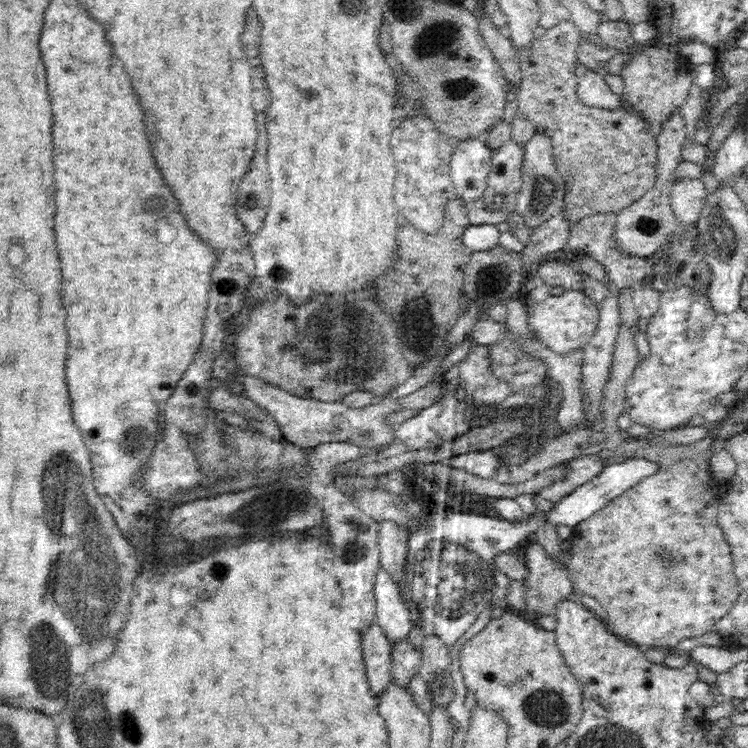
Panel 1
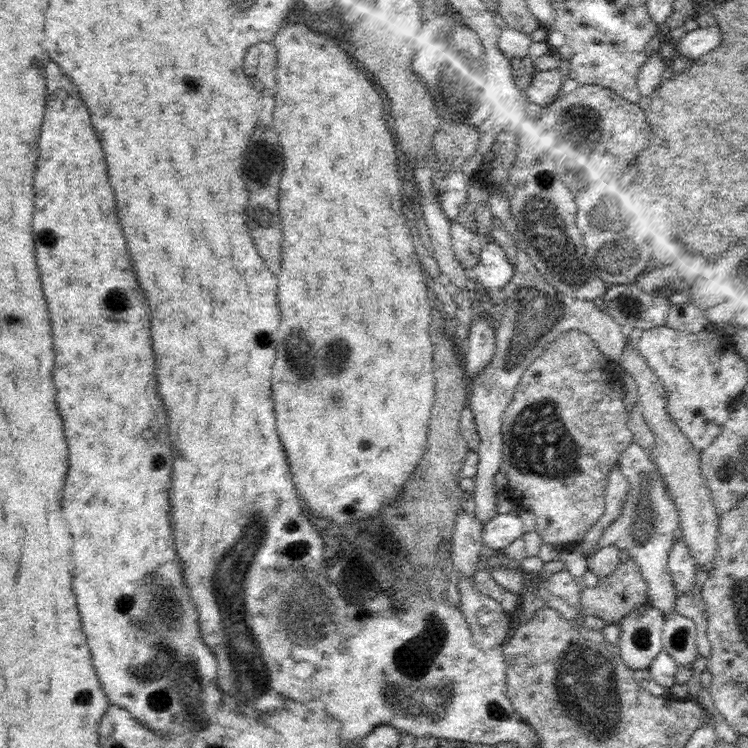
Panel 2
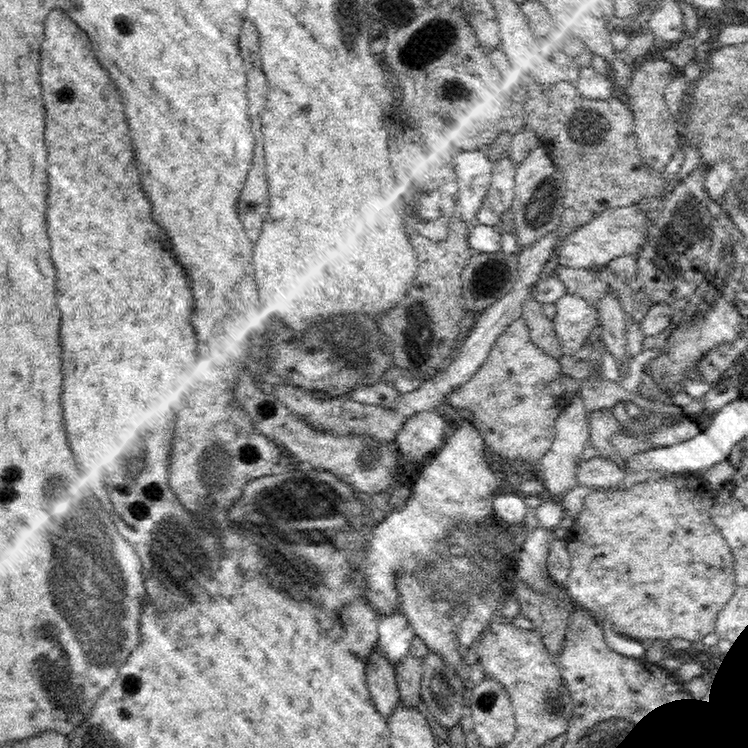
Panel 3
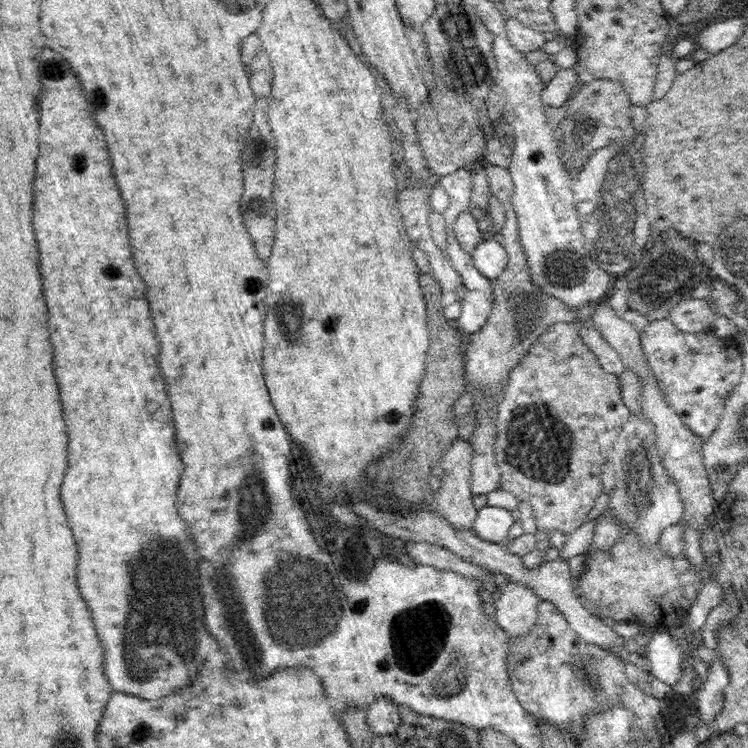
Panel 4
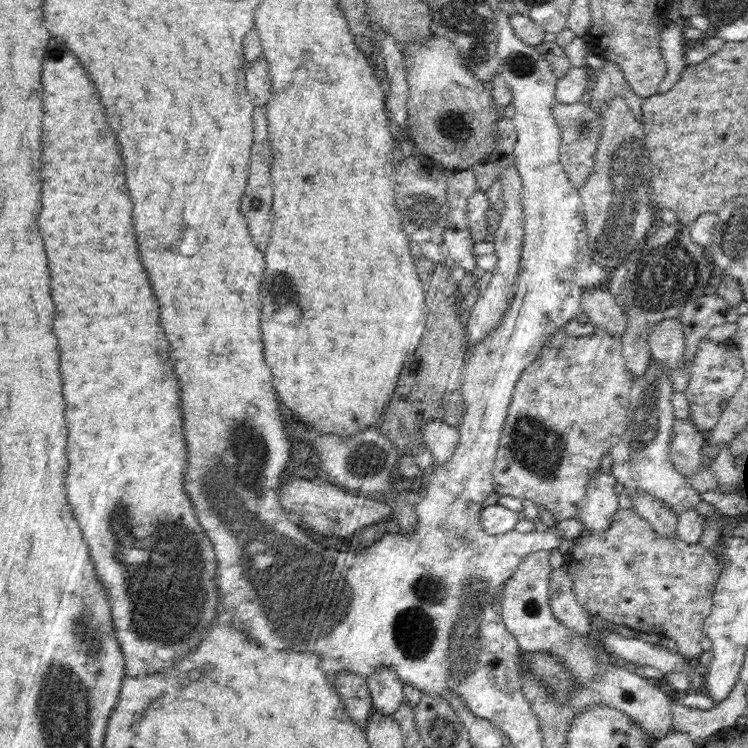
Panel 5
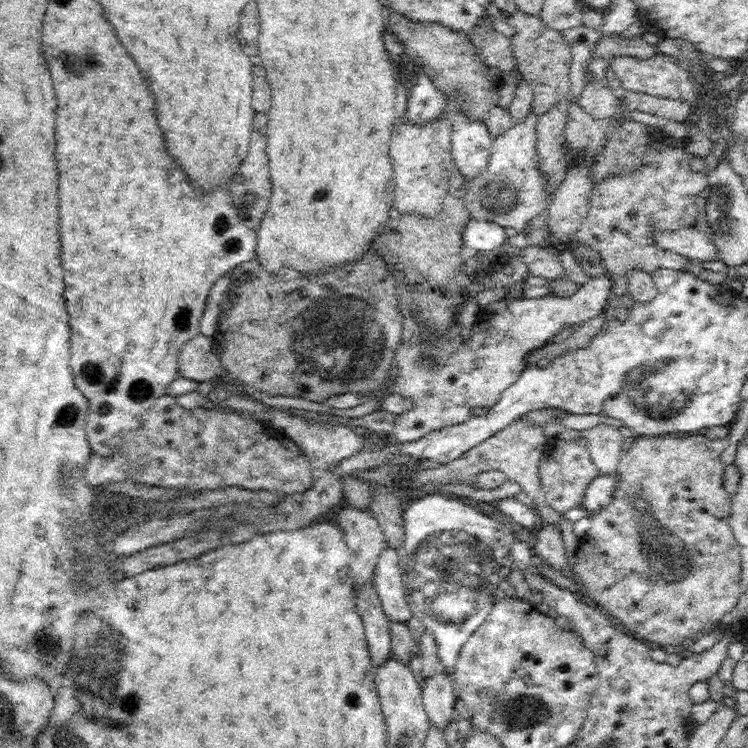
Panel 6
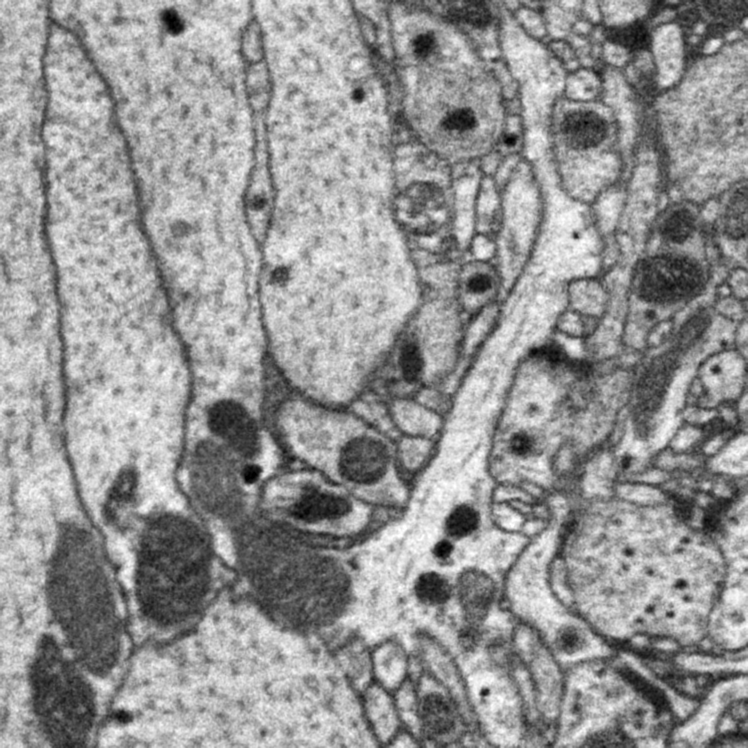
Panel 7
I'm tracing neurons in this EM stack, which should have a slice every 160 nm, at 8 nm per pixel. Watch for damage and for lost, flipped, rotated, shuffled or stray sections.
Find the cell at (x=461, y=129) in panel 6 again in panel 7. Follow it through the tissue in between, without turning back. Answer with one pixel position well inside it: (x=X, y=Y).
(x=467, y=177)

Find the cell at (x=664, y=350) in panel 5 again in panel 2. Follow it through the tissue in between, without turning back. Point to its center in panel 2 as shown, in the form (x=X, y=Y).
(x=703, y=377)

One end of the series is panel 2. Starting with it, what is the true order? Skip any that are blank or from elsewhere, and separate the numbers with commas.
2, 4, 5, 7, 3, 1, 6

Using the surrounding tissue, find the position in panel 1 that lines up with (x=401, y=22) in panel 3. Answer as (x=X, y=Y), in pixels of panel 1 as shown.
(x=404, y=19)

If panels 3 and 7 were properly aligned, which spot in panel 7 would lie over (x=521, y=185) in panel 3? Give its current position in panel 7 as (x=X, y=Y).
(x=518, y=188)

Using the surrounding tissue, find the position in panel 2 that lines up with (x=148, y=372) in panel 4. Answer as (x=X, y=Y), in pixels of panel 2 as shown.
(x=153, y=376)

